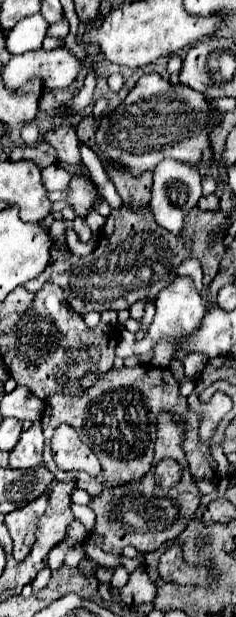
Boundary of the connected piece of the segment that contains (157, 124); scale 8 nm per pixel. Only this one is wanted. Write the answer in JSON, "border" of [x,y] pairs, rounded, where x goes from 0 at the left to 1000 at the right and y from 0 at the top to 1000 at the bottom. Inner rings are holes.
{"border":[[[614,120],[589,126],[547,156],[453,188],[419,194],[403,214],[403,233],[428,243],[428,263],[547,276],[555,285],[648,279],[699,256],[742,256],[843,272],[852,288],[919,288],[919,276],[860,269],[860,259],[894,256],[903,240],[886,217],[928,201],[911,194],[919,178],[894,172],[894,159],[843,152],[775,136],[725,136],[674,120]]]}

